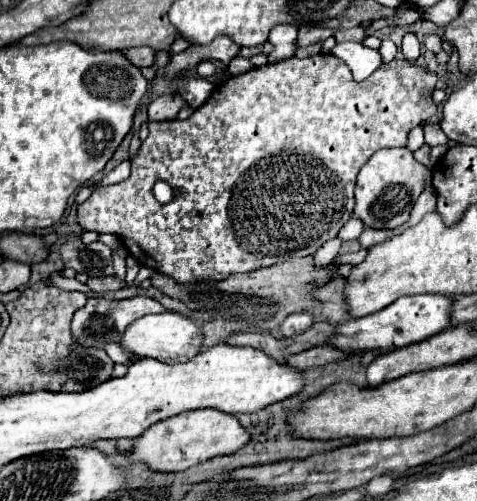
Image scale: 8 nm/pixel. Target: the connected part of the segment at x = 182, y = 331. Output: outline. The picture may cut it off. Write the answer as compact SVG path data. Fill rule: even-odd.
M166 311L160 315L144 315L142 319L134 321L130 329L124 331L120 339L120 347L126 349L128 353L136 357L150 357L158 359L162 363L182 363L190 361L202 345L202 331L198 325L194 325L188 317L176 313L176 311Z

